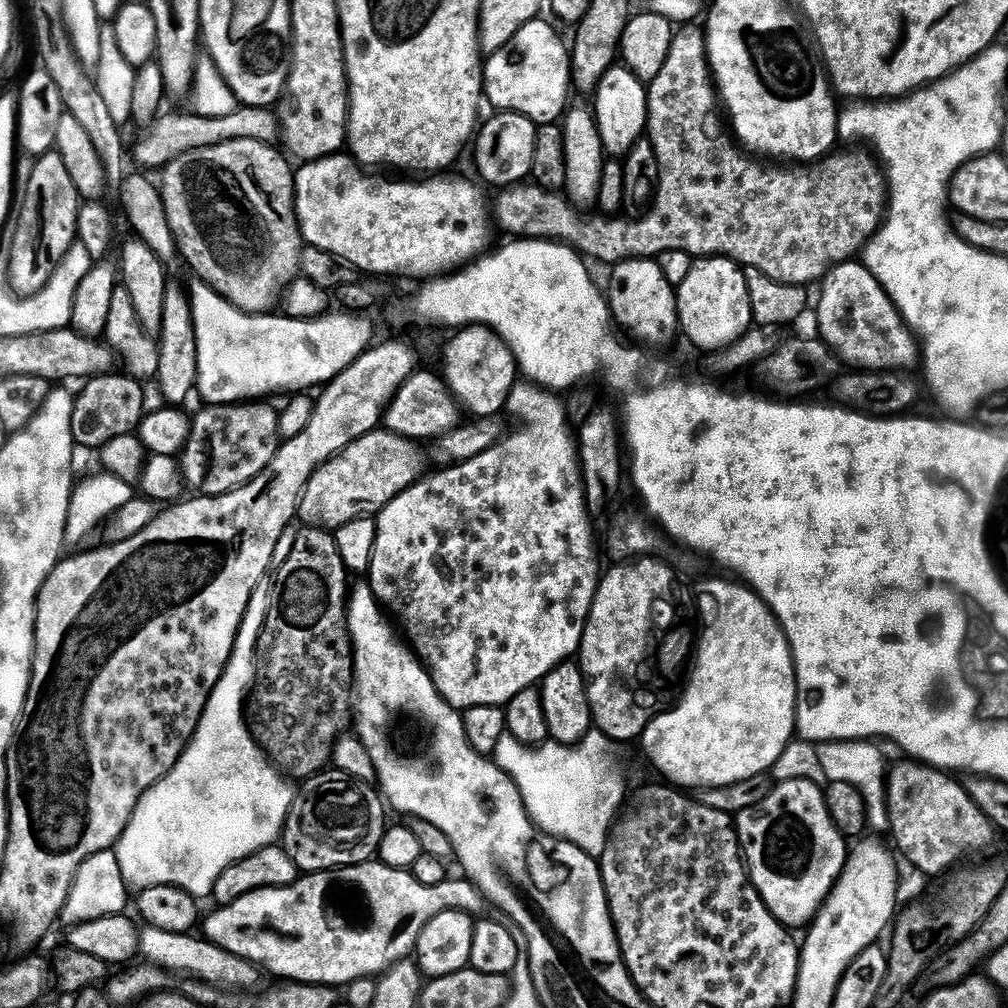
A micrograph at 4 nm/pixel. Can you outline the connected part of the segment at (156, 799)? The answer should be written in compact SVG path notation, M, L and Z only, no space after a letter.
M248 644L243 648L244 645L230 654L222 678L206 702L200 725L180 760L141 798L132 811L126 830L114 845L122 878L129 889L174 886L186 890L191 896L208 898L222 870L263 848L273 847L281 839L284 823L292 810L294 788L292 792L289 777L269 759L255 738L249 717L248 720L244 717L248 691L258 684L258 664L256 668L255 646Z

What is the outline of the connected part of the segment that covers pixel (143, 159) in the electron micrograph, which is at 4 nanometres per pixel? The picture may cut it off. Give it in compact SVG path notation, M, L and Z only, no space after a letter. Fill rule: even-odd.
M237 107L234 114L226 118L206 118L197 116L191 111L180 113L172 112L169 116L159 118L143 129L140 141L134 148L134 160L141 164L141 169L157 168L163 170L170 162L182 158L186 153L193 152L206 146L214 146L231 140L253 140L263 144L275 145L281 139L280 117L272 108Z

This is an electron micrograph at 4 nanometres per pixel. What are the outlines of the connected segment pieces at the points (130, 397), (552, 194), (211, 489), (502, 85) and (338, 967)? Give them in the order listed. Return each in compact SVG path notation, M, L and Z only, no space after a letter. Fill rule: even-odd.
M109 374L106 376L91 377L83 385L84 388L78 392L76 410L72 419L72 433L76 438L76 443L84 450L99 450L106 446L106 442L113 438L133 435L140 427L140 421L146 415L144 408L144 388L139 379L131 375L116 376Z
M684 26L679 29L672 50L666 60L666 66L662 68L662 74L658 74L647 87L648 89L648 122L650 125L650 136L656 146L658 162L660 163L660 183L658 191L651 205L652 213L645 220L640 220L637 224L588 224L588 220L583 216L581 209L573 204L567 195L561 194L556 190L541 188L532 182L521 182L515 186L508 186L504 192L494 200L494 220L504 232L509 232L512 238L527 238L529 240L551 240L561 244L567 244L570 248L575 248L581 256L589 261L601 260L607 266L621 264L624 260L635 260L637 258L659 258L664 252L684 251L688 252L693 258L707 258L710 256L727 256L728 259L736 261L744 268L762 270L770 278L774 278L783 284L802 284L805 286L815 285L823 281L828 275L828 271L838 267L840 264L849 263L853 258L859 257L863 253L864 247L868 245L872 235L880 229L884 223L886 215L886 205L888 203L888 186L886 176L879 167L875 168L872 164L848 164L845 168L836 168L833 172L824 172L820 176L820 192L816 192L816 180L808 172L782 172L781 167L763 168L755 159L744 160L745 153L734 143L731 135L724 136L724 128L720 125L720 120L712 116L716 104L718 108L718 90L710 90L710 85L714 83L712 68L708 65L708 42L703 31L700 32L696 26Z
M241 402L239 404L217 404L215 406L201 407L201 412L194 416L192 420L192 433L188 439L188 445L184 447L182 455L179 457L178 463L180 471L184 477L185 485L189 489L193 488L193 493L201 496L221 496L222 494L230 494L234 490L238 490L243 484L248 484L251 480L254 480L259 472L263 468L268 467L268 464L272 459L276 457L276 450L282 443L282 437L280 435L279 420L277 409L272 409L268 402Z
M537 18L535 20L531 20L529 24L524 26L522 30L518 32L515 39L512 40L511 44L504 51L497 53L489 62L487 61L486 67L483 69L484 73L484 91L486 93L487 103L492 103L496 110L499 110L501 113L505 112L516 112L520 116L525 116L526 118L530 118L537 124L538 126L543 126L545 124L555 124L557 121L561 119L565 115L566 109L569 107L568 104L568 88L571 89L573 87L572 82L572 57L570 55L569 45L564 45L564 40L559 36L558 33L555 32L554 29L551 28L550 25L544 21L544 18Z
M369 862L367 864L349 864L346 868L334 868L331 872L313 872L311 874L301 875L295 883L285 888L263 888L256 890L250 894L246 894L242 898L238 898L238 902L233 904L225 904L217 907L217 912L212 912L203 917L202 928L204 924L203 939L210 941L214 946L218 946L222 950L226 950L230 954L234 954L238 958L248 961L253 966L265 968L268 972L273 972L276 976L281 976L284 982L295 982L298 984L319 984L321 986L349 986L358 979L364 977L379 977L388 971L397 960L402 960L413 955L414 949L419 942L419 936L422 934L424 927L431 922L436 915L442 914L444 911L460 911L465 912L473 918L480 918L485 915L484 912L490 908L490 901L471 880L467 878L449 878L438 882L438 886L422 886L422 882L418 882L412 877L411 871L405 869L394 869L381 862Z

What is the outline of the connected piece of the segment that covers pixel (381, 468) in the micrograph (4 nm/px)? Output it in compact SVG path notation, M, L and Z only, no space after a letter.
M379 428L353 440L339 456L323 465L301 500L299 519L305 525L337 530L354 519L379 513L419 477L415 443Z

